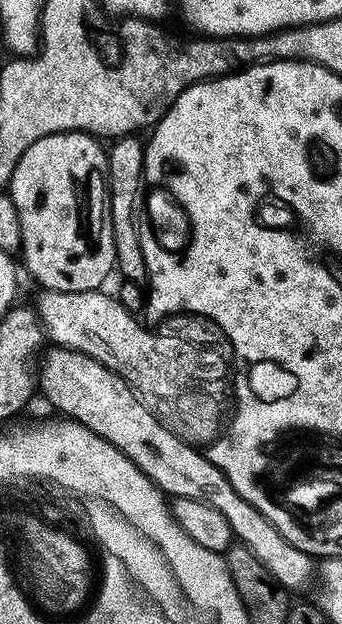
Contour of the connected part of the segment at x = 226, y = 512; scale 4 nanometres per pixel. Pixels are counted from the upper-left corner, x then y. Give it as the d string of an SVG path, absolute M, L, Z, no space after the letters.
M53 346L51 348L52 351L45 350L42 355L42 360L44 359L44 364L39 364L38 367L38 387L42 392L45 391L48 394L48 399L53 403L54 406L57 407L60 411L65 411L65 416L71 417L75 422L81 423L87 431L92 431L99 437L100 439L105 439L110 445L114 445L114 449L118 449L121 451L124 456L130 460L136 466L141 473L143 473L150 482L153 483L155 487L160 488L161 491L164 492L165 496L175 497L177 499L181 499L182 497L190 497L194 501L202 501L206 505L210 505L214 509L218 509L218 513L222 513L222 517L226 517L226 521L230 525L230 529L232 530L233 536L238 540L238 543L242 546L245 546L246 549L250 551L269 570L269 572L281 583L284 588L287 588L289 592L296 593L296 591L300 591L304 586L307 585L308 582L313 582L314 579L314 559L313 556L310 556L304 552L304 549L294 549L294 545L290 545L290 541L286 541L286 537L282 537L282 533L278 533L278 529L274 529L274 525L270 525L270 521L266 521L266 517L262 514L258 509L254 509L254 505L250 505L242 496L239 495L238 492L234 489L234 485L230 485L230 481L227 477L224 476L224 470L218 466L216 462L214 462L211 458L208 459L204 456L205 452L203 450L191 447L189 443L184 443L181 439L171 431L166 424L161 423L156 412L152 410L151 407L148 406L147 403L144 402L143 399L136 393L133 388L129 387L128 383L124 378L120 375L116 375L111 371L107 365L104 363L100 363L96 359L91 359L89 355L84 355L80 351L72 351L69 347L57 347Z

